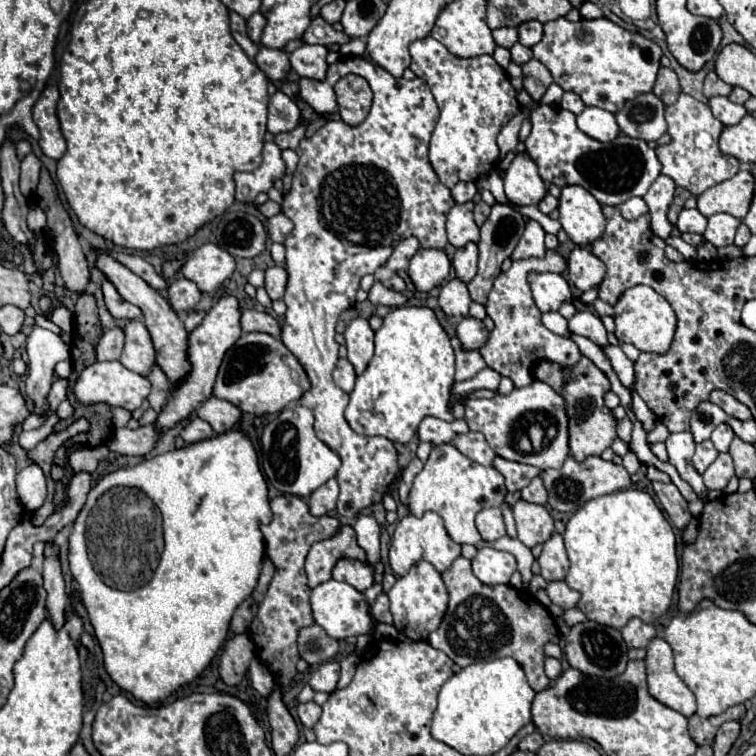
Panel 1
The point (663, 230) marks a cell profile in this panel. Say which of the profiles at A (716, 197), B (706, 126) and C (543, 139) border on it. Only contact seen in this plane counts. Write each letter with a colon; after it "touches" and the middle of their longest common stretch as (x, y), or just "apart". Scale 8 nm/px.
A: apart
B: touches (670, 177)
C: touches (650, 185)

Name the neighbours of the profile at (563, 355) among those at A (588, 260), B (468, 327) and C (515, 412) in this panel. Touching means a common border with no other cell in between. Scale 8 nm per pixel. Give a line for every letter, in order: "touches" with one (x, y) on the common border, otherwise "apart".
A: touches (566, 265)
B: touches (485, 342)
C: touches (526, 385)

